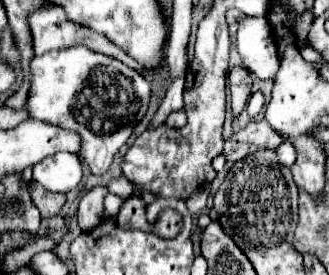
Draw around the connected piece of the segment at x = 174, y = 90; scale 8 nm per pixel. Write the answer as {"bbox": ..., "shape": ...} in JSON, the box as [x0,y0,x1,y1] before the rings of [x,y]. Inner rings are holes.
{"bbox":[148,76,185,128],"shape":[[[179,76],[172,82],[172,86],[170,86],[168,92],[166,92],[166,98],[162,100],[162,104],[160,104],[158,112],[154,114],[154,118],[152,118],[152,122],[150,122],[148,128],[156,128],[156,126],[164,124],[164,120],[166,120],[166,116],[168,116],[170,112],[182,110],[182,108],[184,108],[184,84],[185,76]]]}

